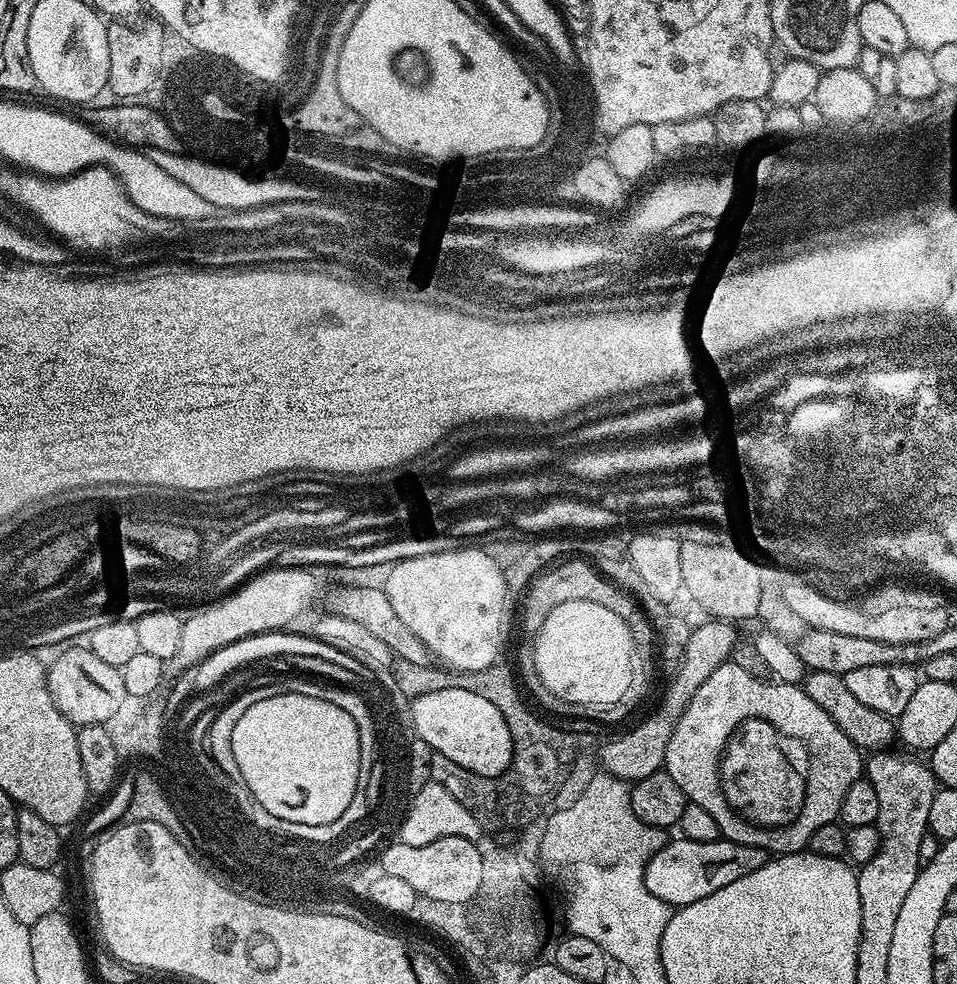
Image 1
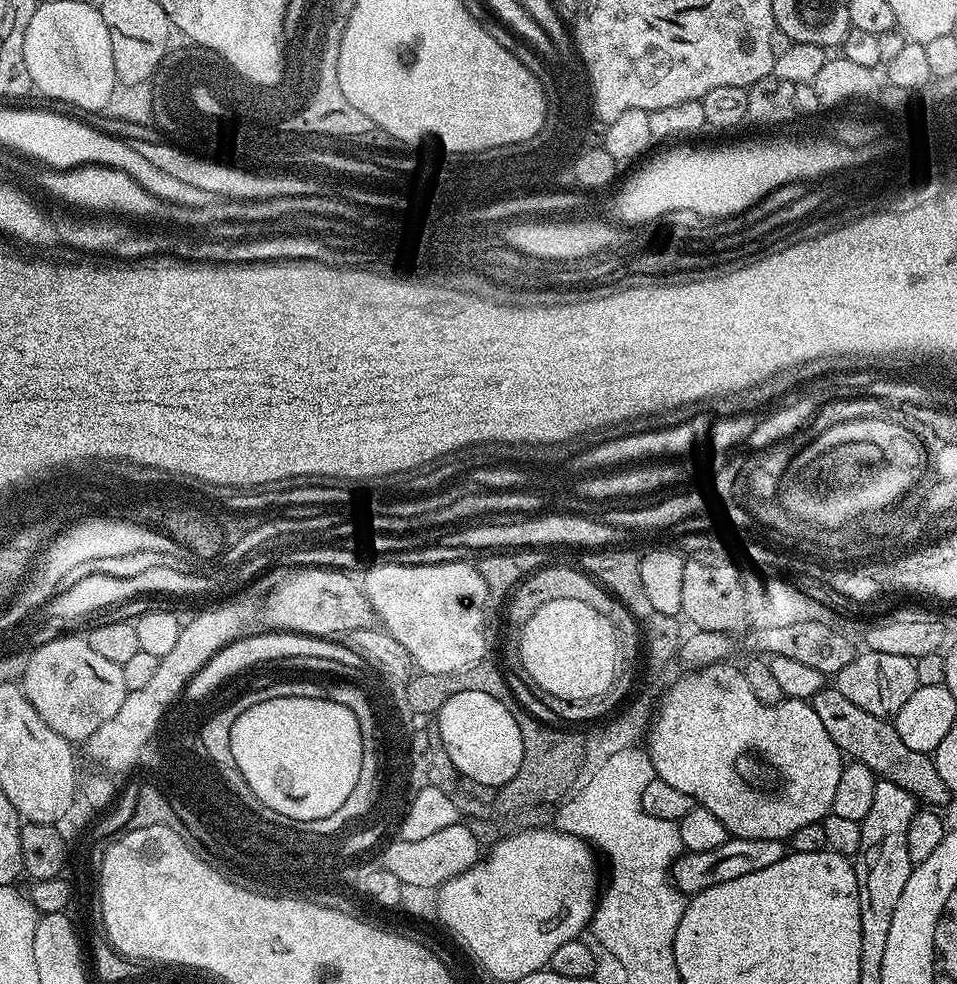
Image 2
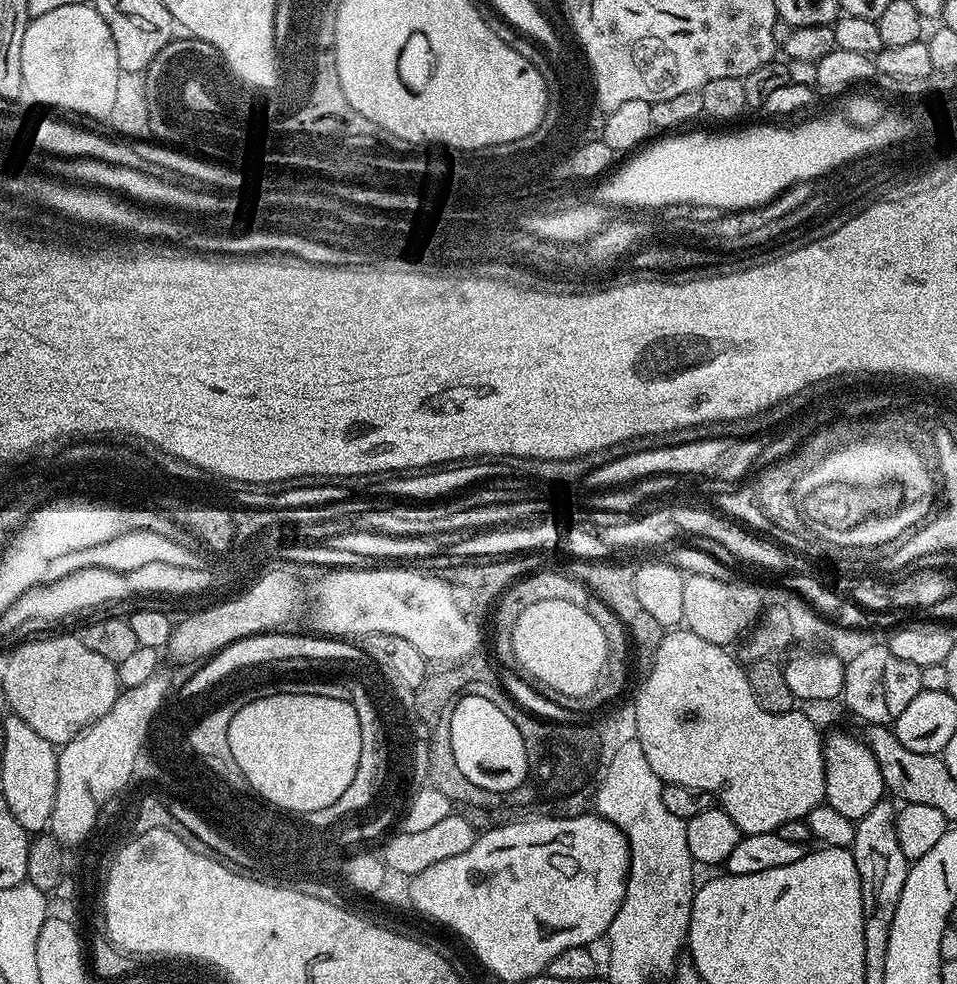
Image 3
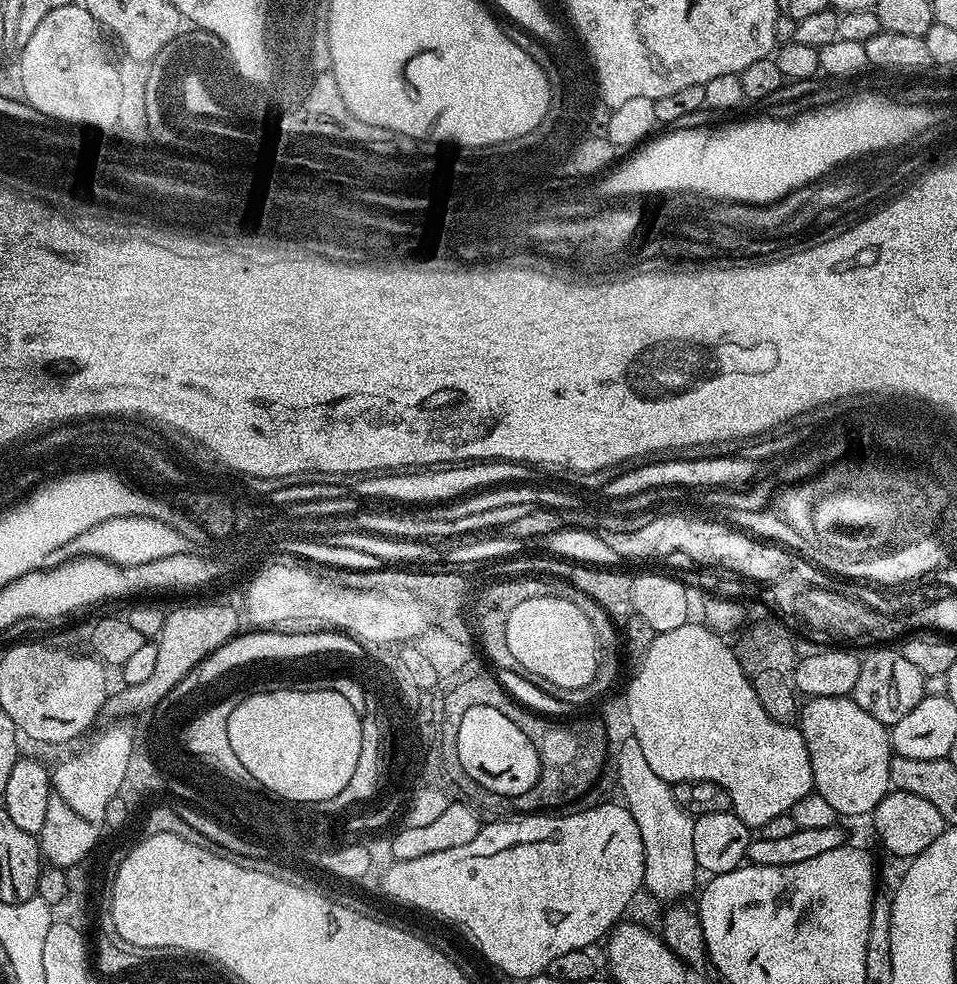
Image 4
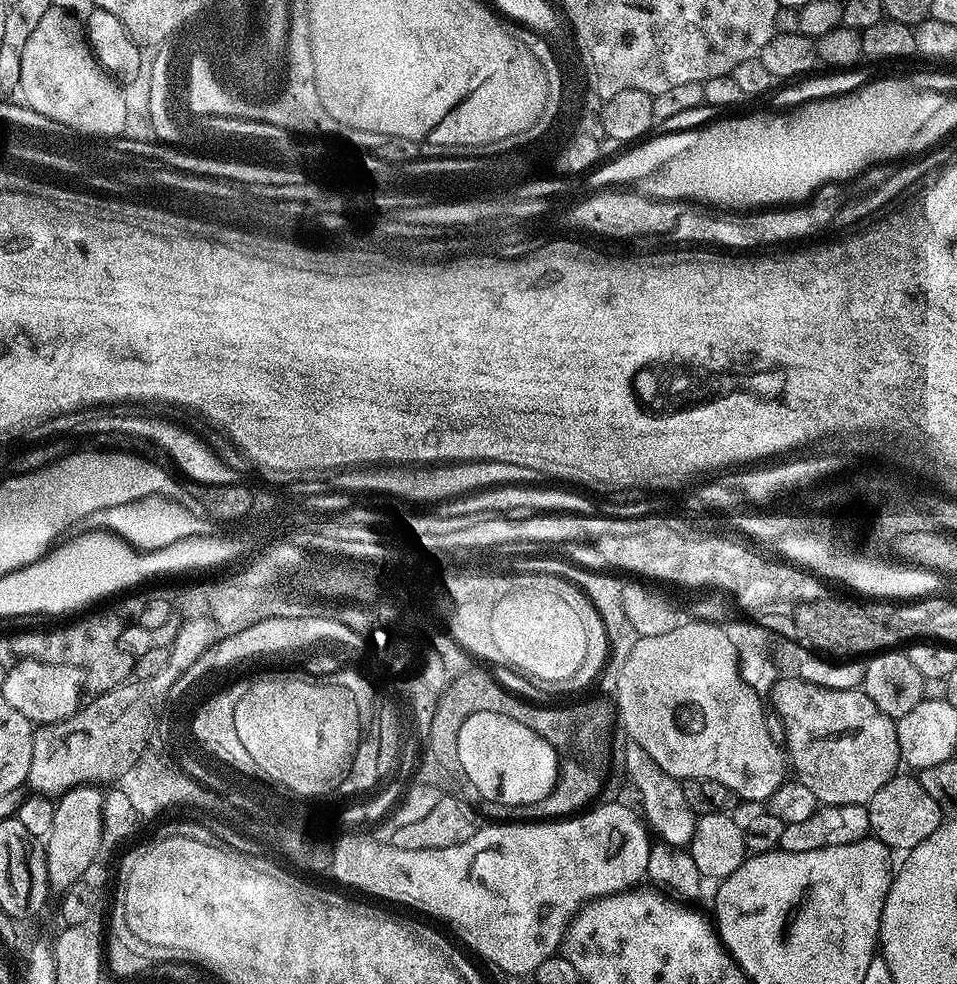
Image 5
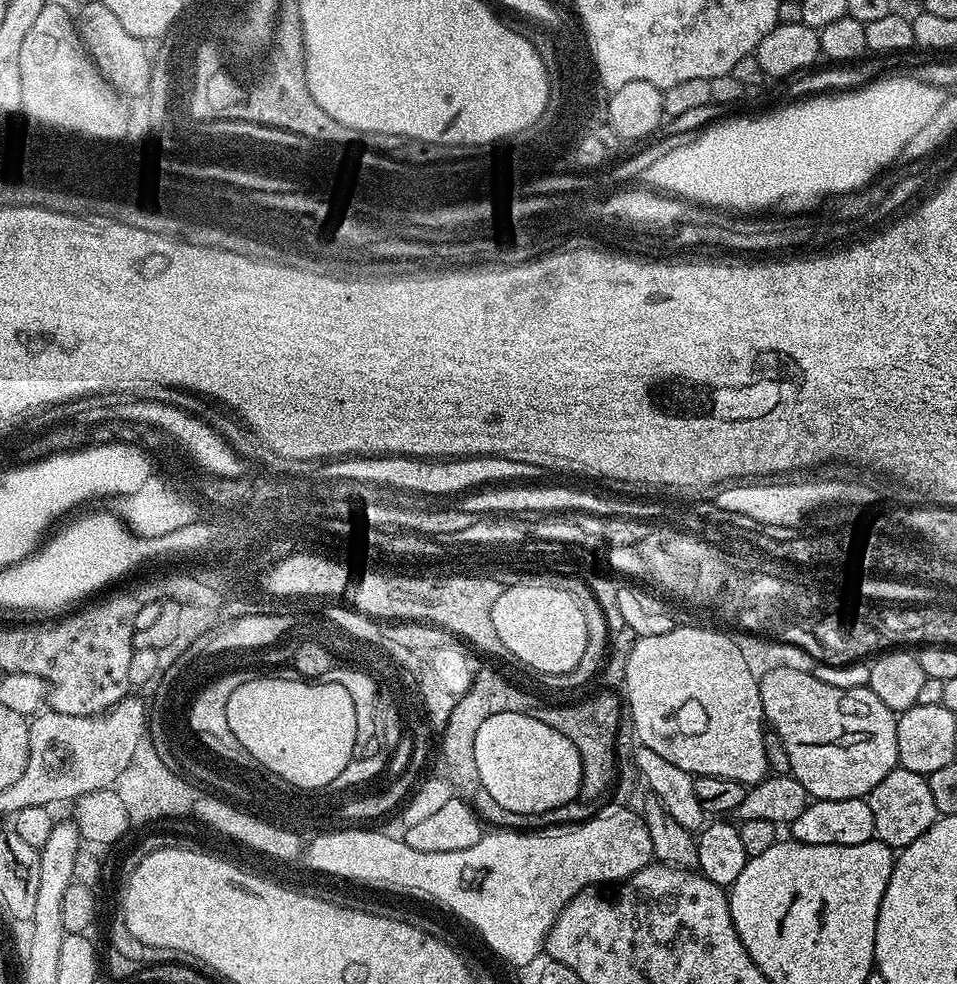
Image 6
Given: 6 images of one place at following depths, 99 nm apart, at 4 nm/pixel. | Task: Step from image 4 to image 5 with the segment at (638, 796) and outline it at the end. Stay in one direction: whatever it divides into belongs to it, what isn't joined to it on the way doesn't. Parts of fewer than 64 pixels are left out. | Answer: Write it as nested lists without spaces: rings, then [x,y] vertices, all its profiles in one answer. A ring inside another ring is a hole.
[[[628,740],[625,745],[624,768],[628,771],[633,786],[640,791],[639,807],[642,809],[642,816],[647,827],[655,835],[657,832],[665,840],[661,841],[673,849],[680,850],[691,845],[697,815],[690,810],[690,806],[686,806],[686,794],[682,794],[681,781],[662,771],[658,762],[654,762],[654,758],[650,758],[650,754],[646,754],[646,750],[638,746],[638,742]]]

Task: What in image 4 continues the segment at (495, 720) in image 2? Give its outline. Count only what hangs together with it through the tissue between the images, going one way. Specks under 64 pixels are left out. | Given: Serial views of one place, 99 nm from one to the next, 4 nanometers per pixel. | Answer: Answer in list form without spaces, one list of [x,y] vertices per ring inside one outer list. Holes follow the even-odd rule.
[[[479,708],[478,711],[469,710],[468,716],[464,714],[462,717],[462,726],[460,727],[460,756],[462,757],[462,762],[464,764],[468,764],[469,772],[474,773],[474,782],[476,783],[476,785],[480,782],[483,782],[484,785],[488,788],[497,788],[497,790],[503,797],[508,796],[508,798],[514,798],[518,795],[526,793],[526,791],[529,791],[534,786],[536,779],[539,778],[540,764],[538,754],[534,750],[534,747],[528,747],[526,740],[527,738],[521,736],[519,730],[513,727],[510,721],[504,720],[498,714],[493,714],[492,708]]]

